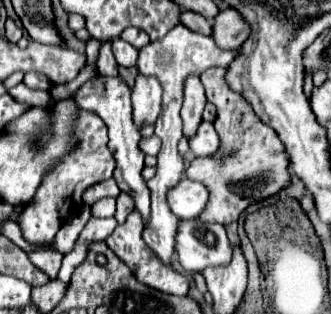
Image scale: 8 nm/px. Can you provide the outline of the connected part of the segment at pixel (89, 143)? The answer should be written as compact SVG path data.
M78 109L78 117L74 121L72 133L76 133L74 135L76 137L76 149L64 153L64 157L60 157L60 161L44 173L44 179L42 179L40 187L36 189L36 195L24 205L24 209L18 217L18 227L22 231L22 237L32 245L46 245L44 249L28 253L28 259L38 269L48 273L50 279L56 279L64 255L60 251L48 247L48 245L54 241L62 223L72 217L72 211L78 211L82 207L82 193L90 185L96 185L100 181L110 179L114 175L114 169L116 169L116 159L114 159L112 151L108 149L106 125L96 113L86 111L86 109Z

